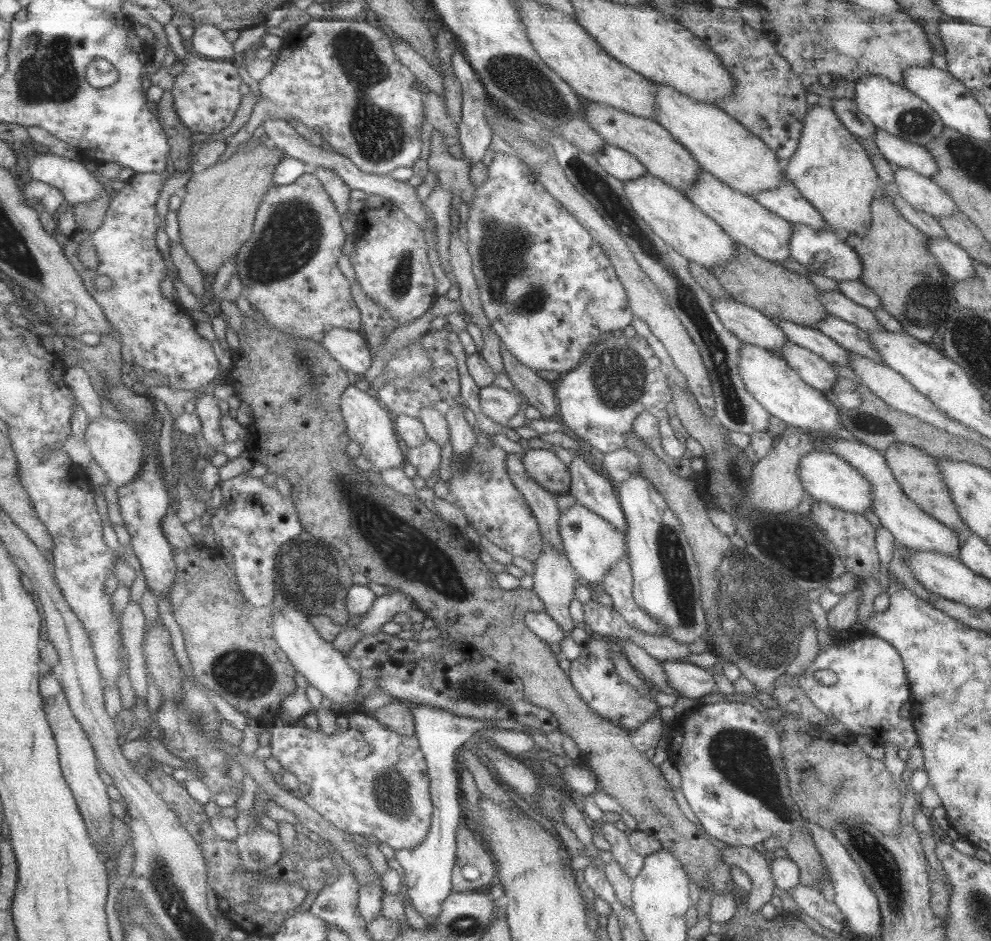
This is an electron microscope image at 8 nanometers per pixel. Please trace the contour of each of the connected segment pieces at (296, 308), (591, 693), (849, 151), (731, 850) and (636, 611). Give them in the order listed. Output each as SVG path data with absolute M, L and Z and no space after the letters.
M310 171L300 174L292 183L269 186L262 196L254 216L253 232L233 257L243 295L273 328L318 342L333 328L360 331L360 312L350 294L350 282L337 267L337 258L342 255L345 240L339 221L332 200Z
M590 636L582 645L581 654L570 660L567 676L583 702L593 712L631 732L647 722L658 711L658 705L653 702L652 694L639 694L635 687L619 678L610 661L609 651L609 639Z
M815 105L808 109L803 119L797 150L784 163L784 176L795 185L802 198L807 200L822 216L826 228L833 232L845 230L859 237L868 232L871 223L871 202L878 194L881 182L867 153L855 141L855 136L839 122L839 119L832 113L831 107Z
M731 846L722 852L728 866L740 868L749 877L751 886L746 896L746 907L750 911L759 911L763 904L771 900L774 885L769 855L758 853L753 847Z
M626 555L611 565L601 585L604 593L612 600L612 607L623 617L623 622L627 623L627 626L639 630L641 634L667 637L663 625L651 621L651 618L635 604L631 591L631 568Z

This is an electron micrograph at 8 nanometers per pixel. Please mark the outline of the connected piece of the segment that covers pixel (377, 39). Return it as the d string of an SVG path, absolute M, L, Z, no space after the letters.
M361 16L356 18L350 18L347 20L335 20L327 21L325 19L312 19L303 28L289 32L286 37L282 38L282 46L276 53L276 64L271 67L271 71L259 80L259 98L257 99L249 118L242 127L231 136L229 143L229 150L236 149L247 143L251 138L251 134L257 126L259 126L265 120L271 118L283 119L291 118L291 120L298 120L301 124L311 128L313 132L318 132L327 142L327 144L339 155L347 158L359 171L367 174L381 174L387 175L396 168L413 167L419 154L421 154L421 139L419 138L419 131L425 125L424 122L424 107L422 104L422 98L424 97L424 86L417 83L416 77L411 75L411 72L407 67L402 66L392 50L391 37L389 33L383 27L379 25L369 26L367 22L361 19Z

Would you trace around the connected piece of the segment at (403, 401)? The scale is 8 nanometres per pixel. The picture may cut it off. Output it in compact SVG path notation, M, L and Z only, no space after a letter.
M449 325L443 326L440 330L430 332L427 330L421 334L420 343L430 360L430 369L422 375L407 375L403 378L393 377L385 381L377 391L376 398L391 416L404 414L411 418L418 418L422 408L436 410L441 416L445 416L447 411L458 402L462 401L459 395L459 372L455 358L447 351L447 334Z

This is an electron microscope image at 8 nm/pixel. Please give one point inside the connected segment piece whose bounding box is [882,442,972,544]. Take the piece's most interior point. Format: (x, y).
(916, 472)

